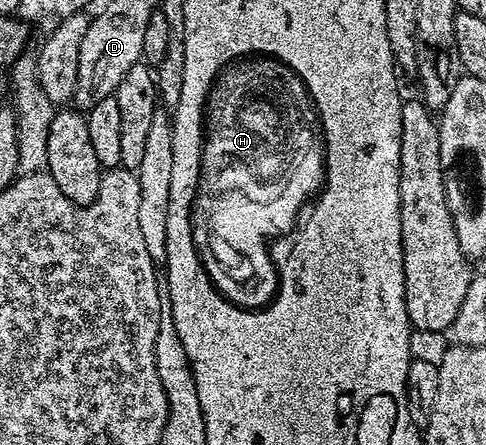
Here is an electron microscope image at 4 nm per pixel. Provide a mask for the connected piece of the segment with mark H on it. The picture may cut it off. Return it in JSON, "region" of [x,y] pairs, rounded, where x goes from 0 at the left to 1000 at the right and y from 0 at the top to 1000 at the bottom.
{"region":[[[570,124],[570,169],[545,169],[545,196],[537,196],[537,187],[479,187],[471,169],[457,169],[455,162],[447,166],[436,196],[430,198],[430,220],[422,234],[418,294],[426,310],[414,335],[414,416],[397,454],[397,539],[405,553],[405,575],[422,598],[422,611],[428,613],[438,643],[473,681],[506,694],[543,692],[560,681],[574,634],[570,600],[558,571],[558,542],[603,517],[623,474],[611,463],[611,447],[634,449],[646,434],[658,431],[669,409],[669,319],[677,312],[677,294],[669,294],[669,258],[660,258],[660,231],[652,231],[652,213],[644,213],[636,178],[628,178],[628,169],[619,169],[619,160],[611,160],[611,151],[603,151],[603,142],[586,133],[586,124]]]}

